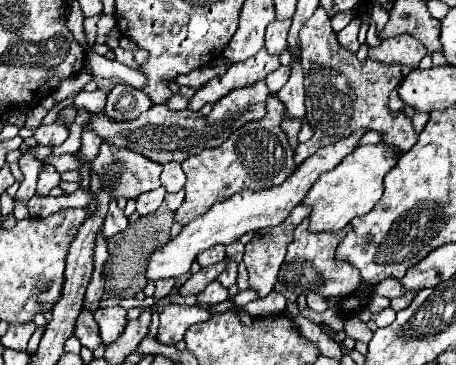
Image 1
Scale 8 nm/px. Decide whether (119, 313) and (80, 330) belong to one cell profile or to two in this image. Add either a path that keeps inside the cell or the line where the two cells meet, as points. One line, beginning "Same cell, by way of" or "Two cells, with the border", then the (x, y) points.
Two cells, with the border (93, 314), (94, 318), (97, 320), (97, 323), (99, 324), (100, 336), (104, 344)

